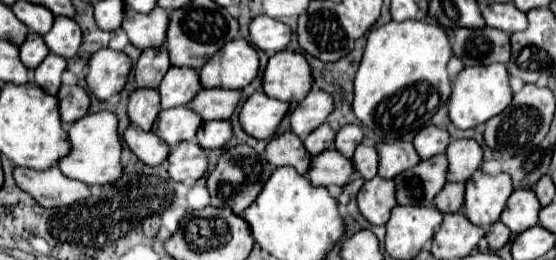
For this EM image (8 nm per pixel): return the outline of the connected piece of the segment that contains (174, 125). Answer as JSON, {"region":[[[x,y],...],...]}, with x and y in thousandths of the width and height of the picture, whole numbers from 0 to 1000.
{"region":[[[327,404],[288,427],[273,488],[273,512],[281,512],[306,565],[317,565],[324,542],[349,535],[360,481],[363,481],[363,450],[353,442],[345,419],[338,419],[335,404]]]}

